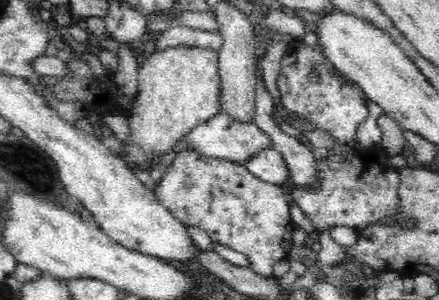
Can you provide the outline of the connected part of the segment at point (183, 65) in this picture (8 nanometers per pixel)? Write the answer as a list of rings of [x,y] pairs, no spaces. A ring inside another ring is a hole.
[[[160,48],[154,50],[154,52],[144,60],[142,66],[138,71],[138,91],[135,95],[136,105],[134,105],[134,113],[128,115],[128,128],[127,136],[130,136],[130,139],[123,143],[122,141],[122,160],[126,162],[126,165],[132,169],[134,166],[140,166],[140,168],[146,168],[150,171],[153,161],[160,156],[163,157],[168,151],[172,149],[173,145],[176,145],[178,141],[182,140],[183,137],[191,130],[194,129],[198,124],[208,121],[211,117],[214,117],[217,113],[220,113],[220,72],[218,72],[218,61],[219,61],[219,52],[212,51],[206,48]]]

